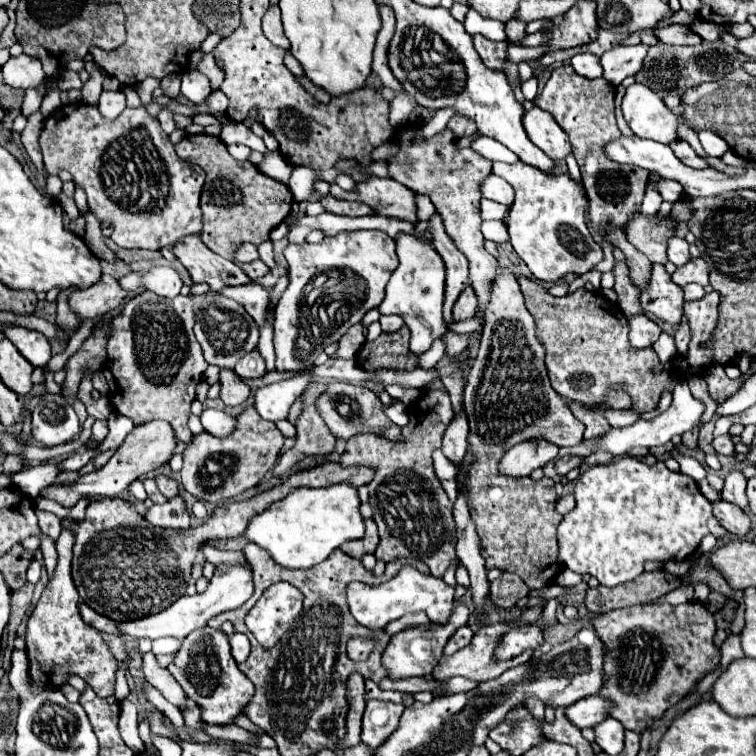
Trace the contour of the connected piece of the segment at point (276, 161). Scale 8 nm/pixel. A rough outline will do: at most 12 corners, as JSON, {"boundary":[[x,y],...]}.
{"boundary":[[267,152],[259,170],[287,184],[291,164],[279,152]]}

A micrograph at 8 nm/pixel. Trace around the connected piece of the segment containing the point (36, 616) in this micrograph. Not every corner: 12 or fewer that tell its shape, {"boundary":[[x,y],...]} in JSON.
{"boundary":[[61,530],[57,566],[27,620],[29,676],[55,690],[81,676],[115,692],[117,664],[79,614],[75,536]]}

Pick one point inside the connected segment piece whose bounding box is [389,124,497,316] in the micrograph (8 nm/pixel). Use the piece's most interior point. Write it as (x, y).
(450, 177)

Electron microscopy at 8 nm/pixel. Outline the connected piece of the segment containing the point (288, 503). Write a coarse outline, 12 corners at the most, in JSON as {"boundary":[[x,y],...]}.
{"boundary":[[293,488],[243,538],[311,568],[363,538],[357,488]]}

